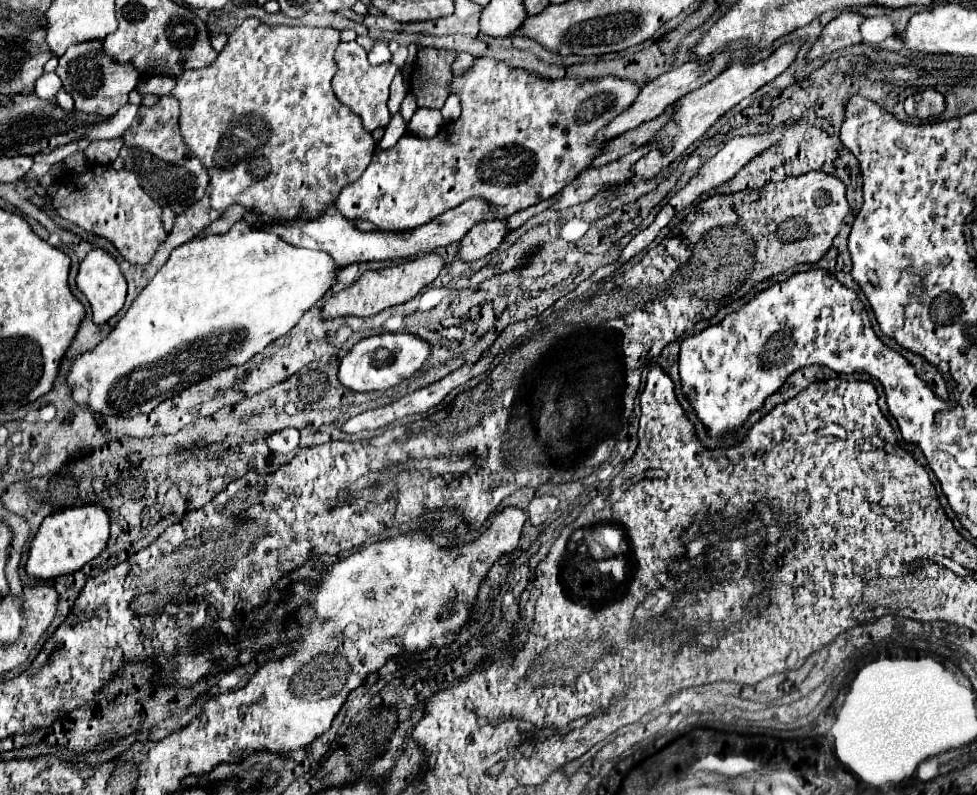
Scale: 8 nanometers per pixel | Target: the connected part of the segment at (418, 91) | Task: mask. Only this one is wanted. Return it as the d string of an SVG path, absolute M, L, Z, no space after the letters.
M419 48L411 74L411 92L417 96L419 108L443 108L449 96L447 84L453 77L452 64L456 56L455 51Z

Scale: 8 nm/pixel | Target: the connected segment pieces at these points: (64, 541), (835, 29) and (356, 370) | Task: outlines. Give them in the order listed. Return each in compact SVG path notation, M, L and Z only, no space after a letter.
M79 506L51 514L41 522L39 532L31 540L25 572L29 578L41 580L73 574L99 556L99 552L105 548L107 538L109 538L109 516L99 506Z
M853 12L841 14L835 20L831 20L819 34L819 38L815 40L815 44L811 46L811 50L805 56L805 62L813 62L817 58L823 58L827 54L833 54L837 50L843 50L847 46L855 46L861 42L861 32L859 32L859 24L865 18Z
M377 334L357 342L341 360L339 380L353 392L387 390L399 386L401 380L415 376L431 356L431 344L413 334Z

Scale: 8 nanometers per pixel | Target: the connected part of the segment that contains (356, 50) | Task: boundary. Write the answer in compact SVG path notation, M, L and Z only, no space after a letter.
M341 42L337 48L337 74L333 76L333 92L339 96L341 104L351 108L359 118L367 132L373 132L379 126L387 126L391 120L391 114L387 110L387 98L389 98L389 84L393 76L397 74L397 66L393 62L373 66L367 60L367 52L357 42Z

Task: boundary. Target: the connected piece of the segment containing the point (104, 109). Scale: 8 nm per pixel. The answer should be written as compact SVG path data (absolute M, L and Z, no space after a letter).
M89 40L81 44L73 44L63 58L59 58L57 76L63 82L65 92L69 92L75 100L75 110L93 114L101 120L111 118L121 106L127 104L129 92L135 90L137 82L141 80L139 72L135 72L135 66L127 62L119 62L111 54L105 52L103 40Z

